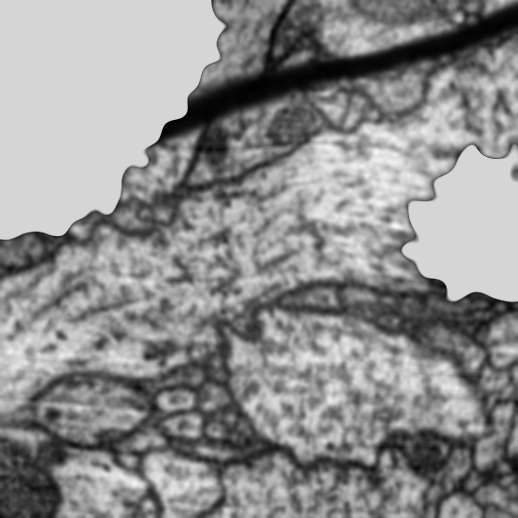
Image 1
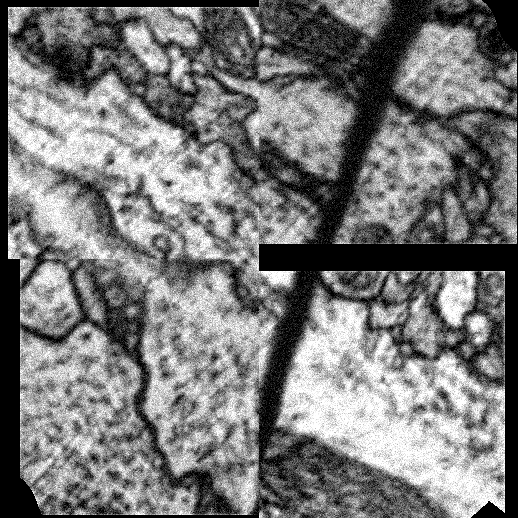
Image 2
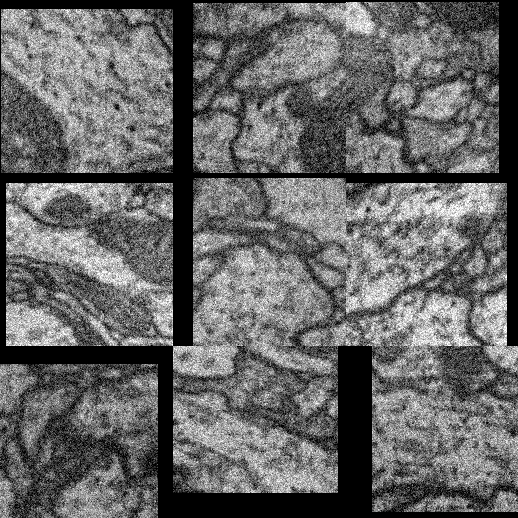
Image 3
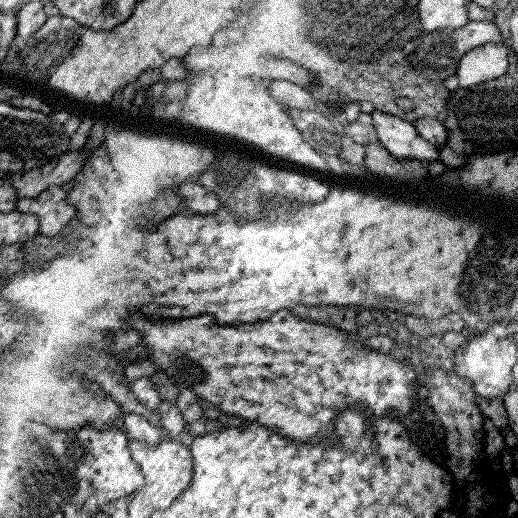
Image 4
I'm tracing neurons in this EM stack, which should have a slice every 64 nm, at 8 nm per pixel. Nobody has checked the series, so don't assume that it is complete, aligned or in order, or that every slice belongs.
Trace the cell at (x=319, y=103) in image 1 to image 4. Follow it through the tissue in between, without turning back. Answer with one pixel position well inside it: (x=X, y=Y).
(x=353, y=152)

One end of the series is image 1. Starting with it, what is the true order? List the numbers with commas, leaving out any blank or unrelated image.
1, 2, 3, 4

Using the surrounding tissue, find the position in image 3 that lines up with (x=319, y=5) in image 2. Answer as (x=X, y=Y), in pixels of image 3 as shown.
(x=112, y=278)

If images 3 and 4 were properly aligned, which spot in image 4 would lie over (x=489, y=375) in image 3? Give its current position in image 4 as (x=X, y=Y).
(x=215, y=183)

